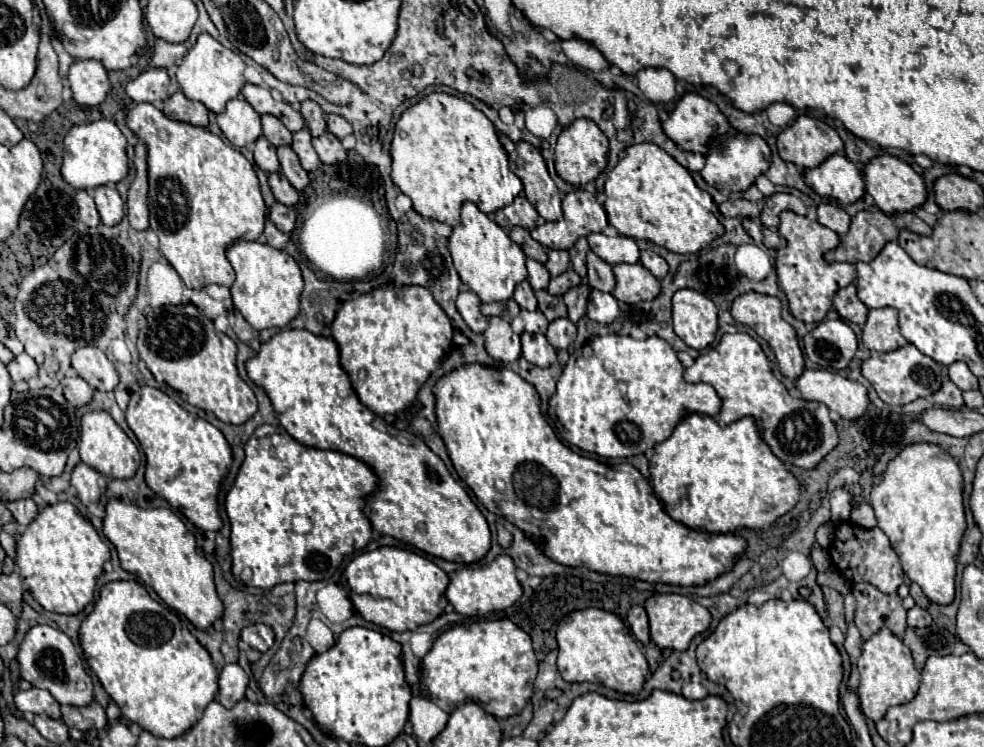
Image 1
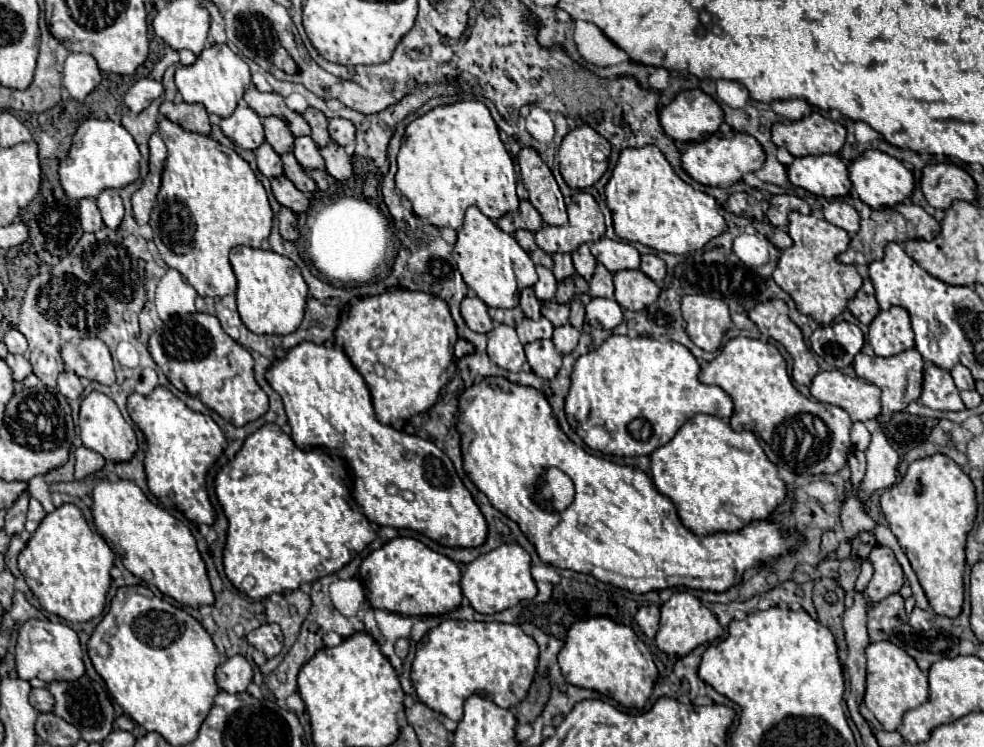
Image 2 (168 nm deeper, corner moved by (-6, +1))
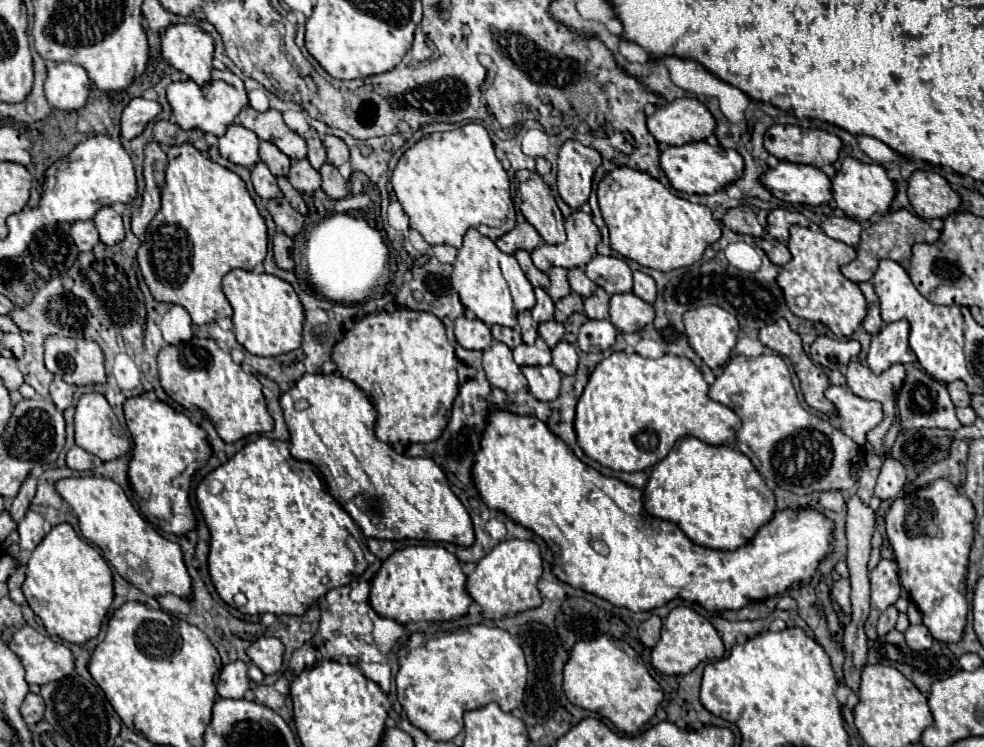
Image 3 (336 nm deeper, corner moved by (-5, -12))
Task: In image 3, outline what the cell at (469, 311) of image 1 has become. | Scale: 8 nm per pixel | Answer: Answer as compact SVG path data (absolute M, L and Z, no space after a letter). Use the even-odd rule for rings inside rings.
M467 316L455 320L455 338L463 348L469 350L485 350L493 342L489 326L477 318L471 320Z

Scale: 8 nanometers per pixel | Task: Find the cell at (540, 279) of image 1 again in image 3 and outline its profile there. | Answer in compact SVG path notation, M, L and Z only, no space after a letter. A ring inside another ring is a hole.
M535 288L535 296L537 296L537 304L531 310L533 320L535 322L553 320L553 300L551 300L551 296L543 288Z

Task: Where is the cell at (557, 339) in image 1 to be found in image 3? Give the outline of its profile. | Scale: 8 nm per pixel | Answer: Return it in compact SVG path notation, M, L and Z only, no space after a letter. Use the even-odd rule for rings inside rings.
M561 340L555 348L553 348L553 366L561 372L561 374L573 374L577 368L577 348L565 340Z

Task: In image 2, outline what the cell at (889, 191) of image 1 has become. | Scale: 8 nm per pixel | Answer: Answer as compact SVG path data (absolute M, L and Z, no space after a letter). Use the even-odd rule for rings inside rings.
M864 151L858 159L854 159L848 167L850 173L850 183L852 189L856 191L858 199L866 205L870 205L872 209L884 209L884 207L894 207L898 203L902 203L904 199L910 197L910 193L914 191L914 177L912 173L894 157L890 157L888 153L882 151Z

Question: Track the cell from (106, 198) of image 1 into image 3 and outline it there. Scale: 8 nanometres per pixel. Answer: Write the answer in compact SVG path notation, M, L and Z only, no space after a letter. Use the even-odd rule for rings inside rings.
M111 206L99 208L93 222L97 224L97 230L99 230L99 236L101 236L103 244L113 246L113 244L117 244L117 242L121 242L125 238L121 214L117 214Z

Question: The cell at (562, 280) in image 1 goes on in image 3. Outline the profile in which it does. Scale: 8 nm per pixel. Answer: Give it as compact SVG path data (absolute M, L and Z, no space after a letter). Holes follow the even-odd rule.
M571 292L569 296L555 302L555 320L565 322L573 312L581 312L581 310L583 310L583 298Z

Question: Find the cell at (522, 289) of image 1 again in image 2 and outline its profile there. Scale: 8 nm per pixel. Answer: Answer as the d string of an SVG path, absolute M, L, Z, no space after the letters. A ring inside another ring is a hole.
M530 287L520 293L520 307L528 319L540 319L540 301Z

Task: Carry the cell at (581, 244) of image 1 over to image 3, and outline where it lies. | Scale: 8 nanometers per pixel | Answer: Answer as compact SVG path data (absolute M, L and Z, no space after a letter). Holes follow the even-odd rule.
M571 268L569 270L569 284L571 284L571 290L581 294L583 298L591 296L595 292L595 288L597 288L597 284L587 278L583 268Z

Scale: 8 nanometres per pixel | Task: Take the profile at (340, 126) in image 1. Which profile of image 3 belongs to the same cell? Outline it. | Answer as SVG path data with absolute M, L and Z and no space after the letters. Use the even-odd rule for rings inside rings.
M327 134L323 136L323 144L327 148L327 162L331 162L333 166L341 166L343 162L349 162L349 148L341 138Z

